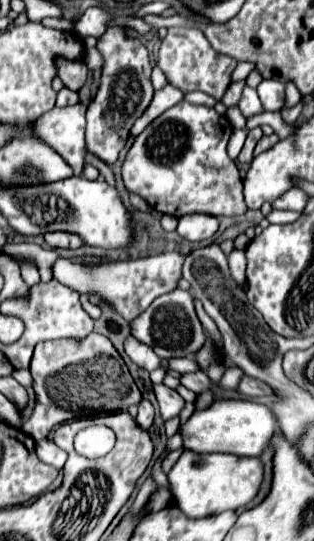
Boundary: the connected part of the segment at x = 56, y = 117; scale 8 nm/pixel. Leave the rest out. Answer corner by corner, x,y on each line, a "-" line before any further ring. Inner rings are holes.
83,103
71,107
55,107
35,121
33,131
47,145
51,145
75,171
83,173
85,167
85,111

